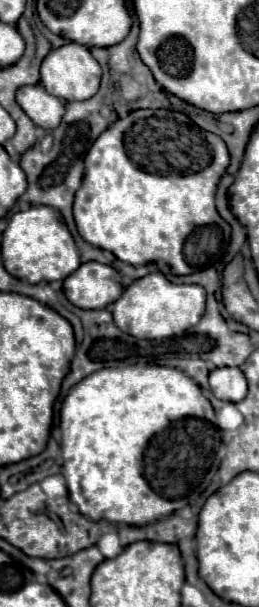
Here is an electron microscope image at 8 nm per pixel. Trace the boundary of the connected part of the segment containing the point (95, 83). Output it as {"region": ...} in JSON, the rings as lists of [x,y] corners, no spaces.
{"region":[[[66,43],[58,49],[52,49],[46,59],[42,61],[40,67],[40,85],[50,93],[56,95],[64,101],[84,101],[96,95],[98,87],[100,87],[100,77],[102,77],[102,69],[98,65],[98,61],[92,57],[90,49],[80,45],[80,43]]]}

